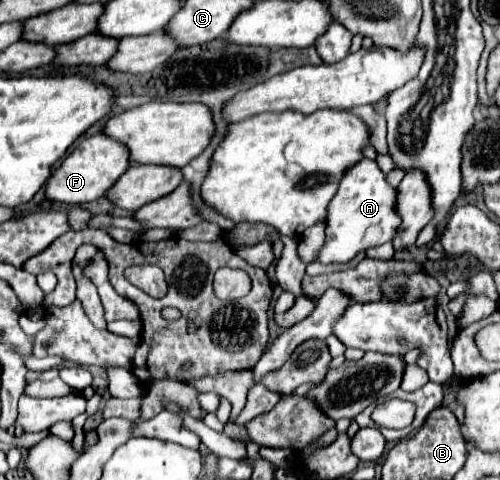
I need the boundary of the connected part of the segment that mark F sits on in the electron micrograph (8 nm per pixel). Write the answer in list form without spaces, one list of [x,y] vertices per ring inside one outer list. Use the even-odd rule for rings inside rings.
[[[98,133],[84,141],[80,141],[60,163],[60,167],[46,181],[46,201],[50,203],[66,203],[66,205],[82,205],[96,201],[116,183],[116,179],[128,169],[128,153],[124,145],[118,141],[110,141],[106,135]]]

